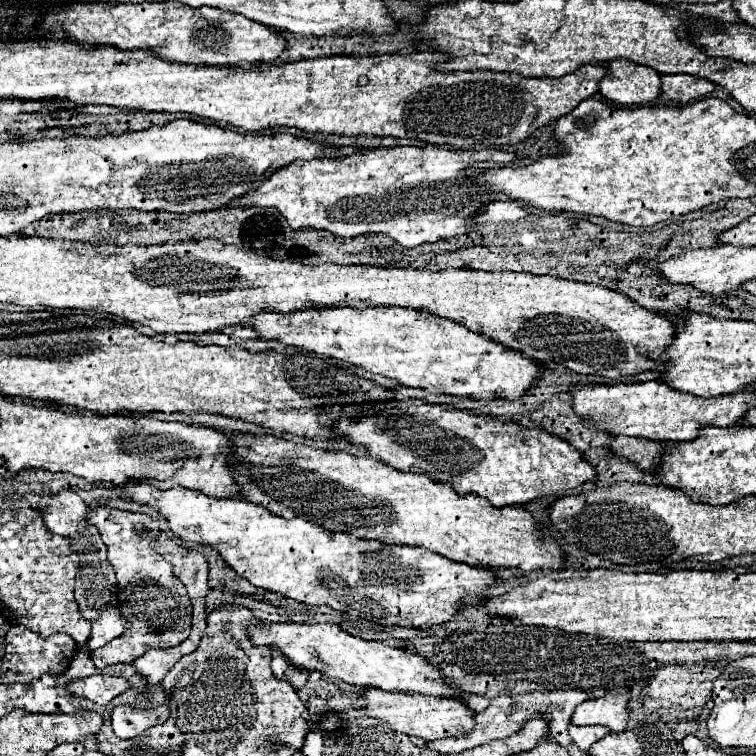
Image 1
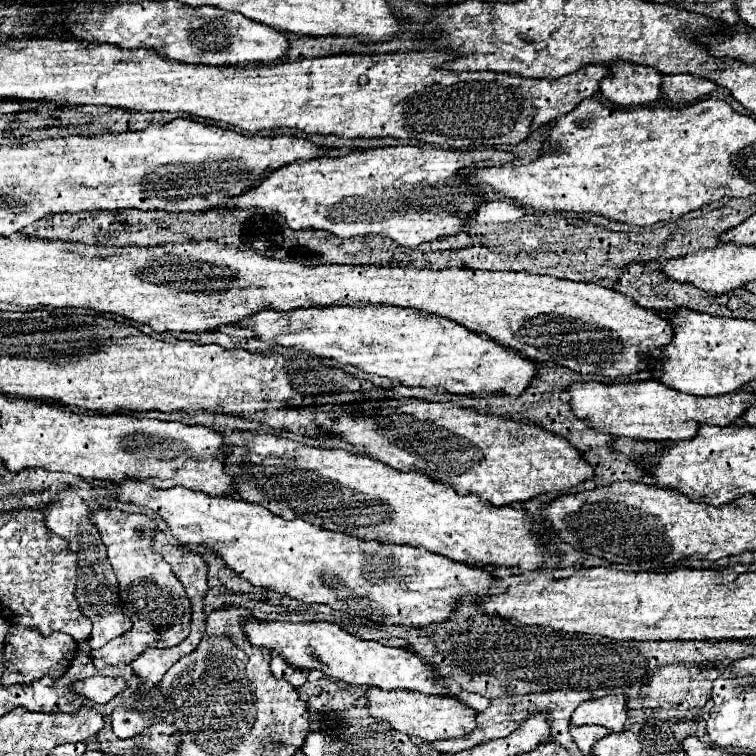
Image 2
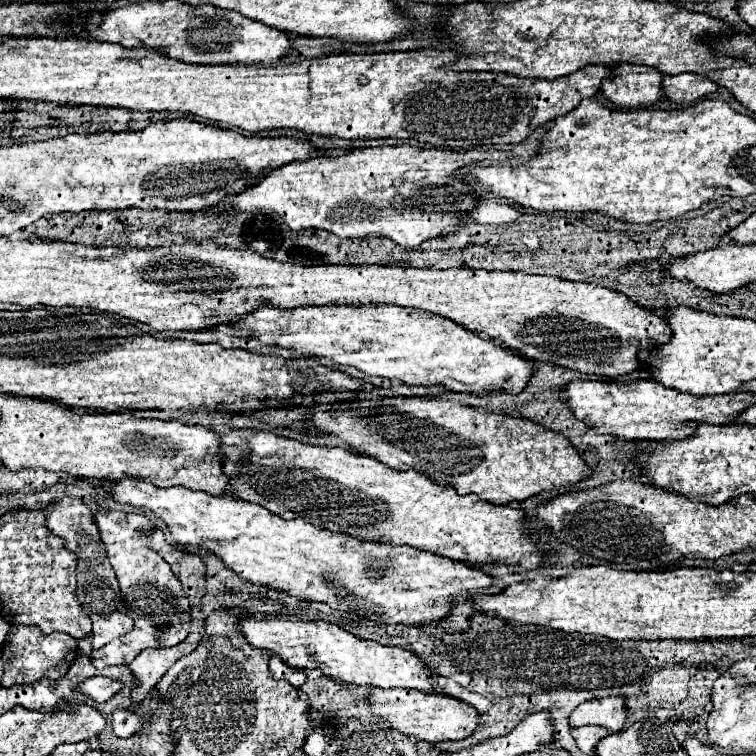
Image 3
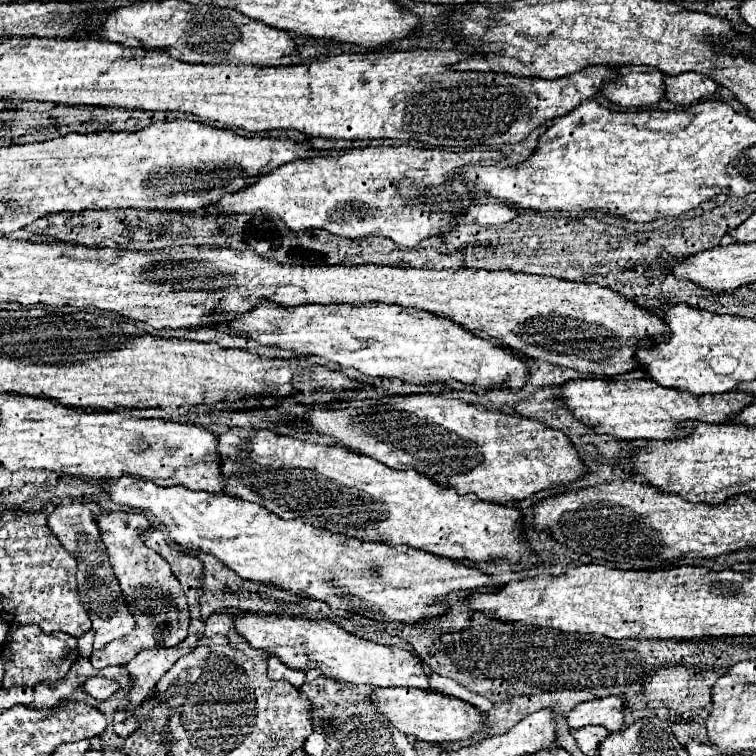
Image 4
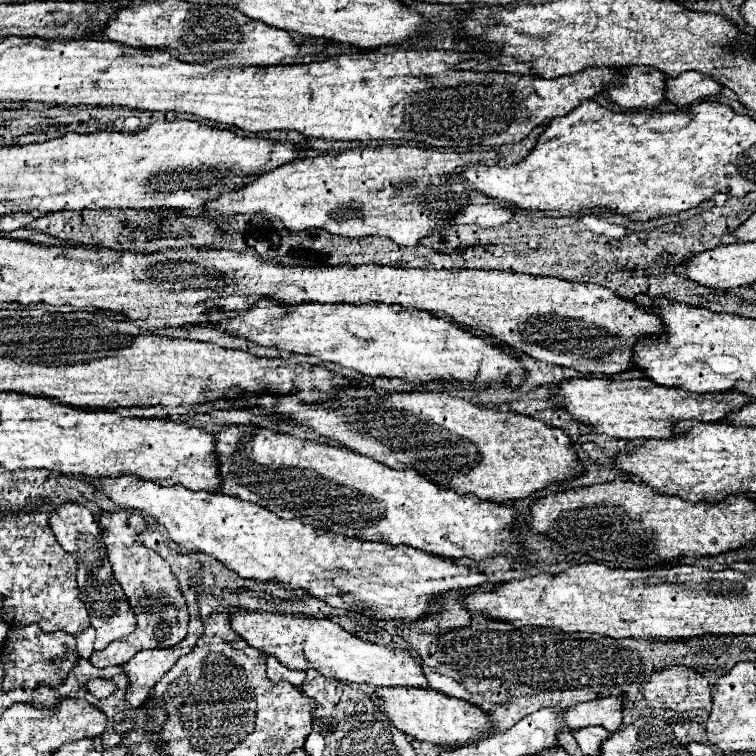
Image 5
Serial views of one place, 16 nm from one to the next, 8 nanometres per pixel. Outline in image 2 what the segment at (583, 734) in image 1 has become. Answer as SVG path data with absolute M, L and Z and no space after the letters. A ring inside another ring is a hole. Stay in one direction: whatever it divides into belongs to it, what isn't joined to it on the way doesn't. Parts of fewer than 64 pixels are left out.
M570 726L570 736L574 738L576 746L584 754L590 754L592 744L604 738L606 734L608 734L608 728L602 728L602 726Z

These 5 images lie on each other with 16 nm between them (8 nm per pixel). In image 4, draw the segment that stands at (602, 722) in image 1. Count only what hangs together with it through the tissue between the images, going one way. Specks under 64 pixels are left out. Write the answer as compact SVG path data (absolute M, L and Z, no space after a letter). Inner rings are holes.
M608 696L582 702L568 716L570 728L582 728L590 724L604 726L608 732L618 732L624 724L624 700L620 696Z

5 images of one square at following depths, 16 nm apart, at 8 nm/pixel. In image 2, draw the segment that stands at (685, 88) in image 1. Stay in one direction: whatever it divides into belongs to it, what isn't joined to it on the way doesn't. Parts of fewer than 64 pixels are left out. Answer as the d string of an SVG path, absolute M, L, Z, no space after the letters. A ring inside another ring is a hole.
M676 74L676 76L662 76L662 92L680 106L692 104L702 96L708 96L716 90L716 84L708 78L692 76L692 74Z

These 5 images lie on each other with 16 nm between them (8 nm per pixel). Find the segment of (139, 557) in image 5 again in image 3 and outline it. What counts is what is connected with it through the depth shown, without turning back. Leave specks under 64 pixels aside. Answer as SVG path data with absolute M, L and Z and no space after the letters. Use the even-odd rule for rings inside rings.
M100 510L94 514L94 524L100 530L102 542L106 544L108 560L120 582L120 594L126 606L126 612L134 620L132 632L126 636L108 642L100 650L92 650L92 664L102 670L112 664L128 664L146 648L170 648L180 644L188 636L190 628L190 606L188 598L180 586L180 580L172 574L170 564L148 546L148 536L156 530L156 524L144 514L128 514L118 510ZM184 604L186 610L178 610ZM154 616L158 616L154 620Z

